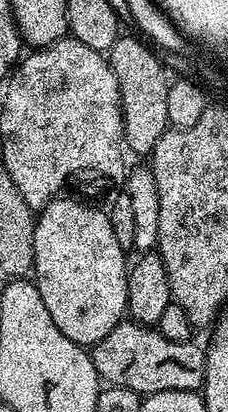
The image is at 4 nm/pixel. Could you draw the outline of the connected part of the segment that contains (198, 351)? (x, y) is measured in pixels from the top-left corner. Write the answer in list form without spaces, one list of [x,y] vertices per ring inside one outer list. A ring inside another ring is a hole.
[[[122,320],[92,347],[91,353],[102,383],[110,386],[131,388],[142,396],[172,390],[200,391],[205,385],[205,350],[195,343],[167,340],[167,336],[152,326]]]

